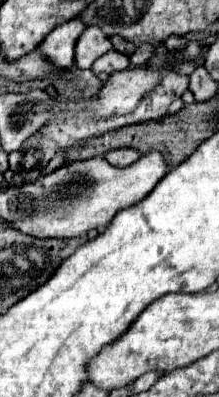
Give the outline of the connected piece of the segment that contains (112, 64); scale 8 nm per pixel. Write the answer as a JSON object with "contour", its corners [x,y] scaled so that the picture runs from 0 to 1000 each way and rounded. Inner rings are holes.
{"contour":[[[516,123],[516,128],[498,128],[489,139],[452,144],[452,149],[425,159],[416,174],[425,174],[425,184],[489,184],[489,189],[507,189],[507,184],[534,184],[534,179],[571,179],[589,164],[598,164],[598,159],[589,159],[589,144]]]}

